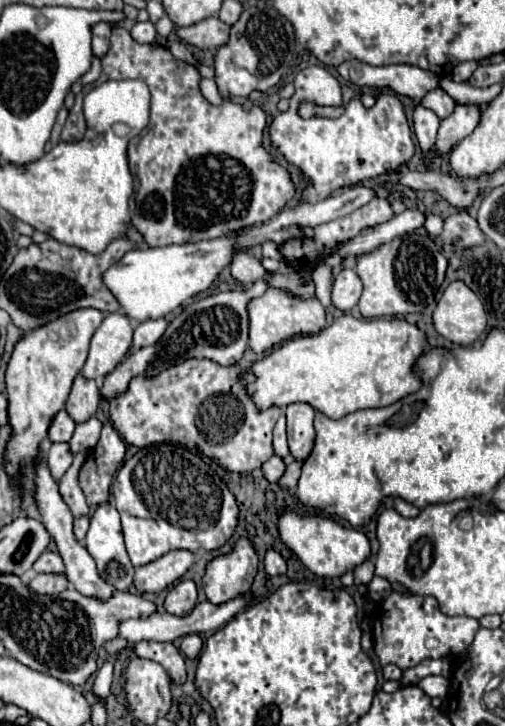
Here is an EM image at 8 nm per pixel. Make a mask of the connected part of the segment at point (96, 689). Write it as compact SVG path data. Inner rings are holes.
M105 661L95 677L95 683L93 683L93 695L99 699L99 701L105 701L107 695L109 695L109 689L111 689L111 681L113 681L113 663L111 661Z

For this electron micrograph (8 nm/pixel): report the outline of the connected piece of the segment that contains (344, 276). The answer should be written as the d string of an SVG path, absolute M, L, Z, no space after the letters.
M343 267L335 275L333 289L331 289L331 301L337 309L351 311L361 297L361 289L363 285L361 285L359 275L351 267Z

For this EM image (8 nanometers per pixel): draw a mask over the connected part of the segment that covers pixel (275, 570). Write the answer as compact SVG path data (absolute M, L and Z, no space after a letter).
M267 551L263 563L265 563L265 571L269 575L283 575L287 571L287 565L285 565L283 557L277 551Z

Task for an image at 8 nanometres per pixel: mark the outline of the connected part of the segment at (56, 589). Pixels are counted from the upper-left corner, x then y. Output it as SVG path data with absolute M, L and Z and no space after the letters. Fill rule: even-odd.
M39 573L33 577L33 581L29 583L29 587L37 593L43 595L53 595L53 593L61 593L65 591L69 585L67 577L63 573Z

